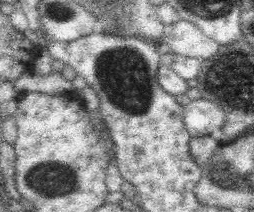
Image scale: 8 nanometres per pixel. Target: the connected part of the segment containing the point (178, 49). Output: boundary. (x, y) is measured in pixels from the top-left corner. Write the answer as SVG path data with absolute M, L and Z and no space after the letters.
M179 19L166 25L162 41L169 44L173 53L191 56L206 61L219 48L218 42L203 34L203 31L192 22Z

